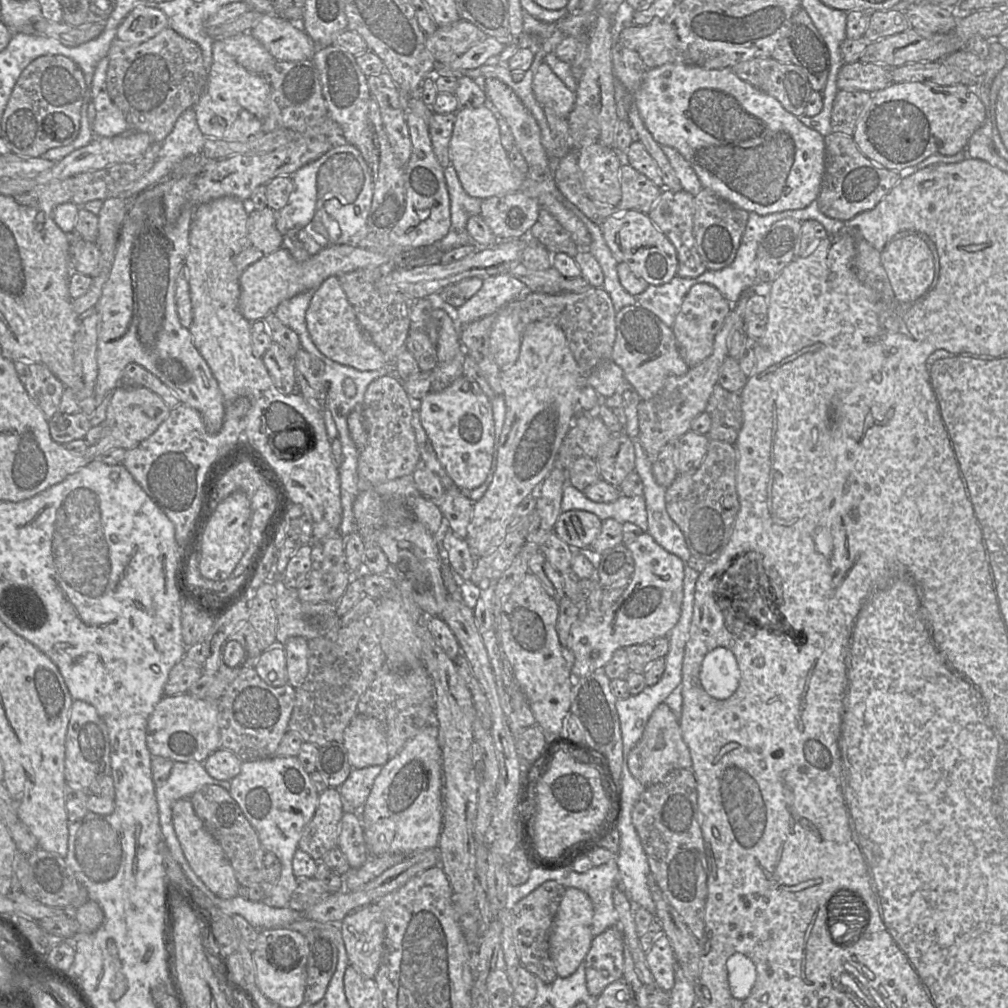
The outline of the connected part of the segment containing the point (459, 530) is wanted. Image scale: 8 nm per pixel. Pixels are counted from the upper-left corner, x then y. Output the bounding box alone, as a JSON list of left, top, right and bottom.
[439,487,475,539]

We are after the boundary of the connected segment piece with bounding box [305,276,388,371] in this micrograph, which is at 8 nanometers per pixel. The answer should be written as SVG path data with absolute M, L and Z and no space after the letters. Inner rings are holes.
M331 276L312 292L305 315L313 343L326 357L360 371L380 369L388 362L359 324L337 276Z

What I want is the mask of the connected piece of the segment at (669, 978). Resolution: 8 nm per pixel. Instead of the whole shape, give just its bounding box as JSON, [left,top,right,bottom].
[645,935,676,992]

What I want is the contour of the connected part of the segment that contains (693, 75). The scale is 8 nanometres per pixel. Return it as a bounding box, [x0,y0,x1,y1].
[635,64,824,216]

